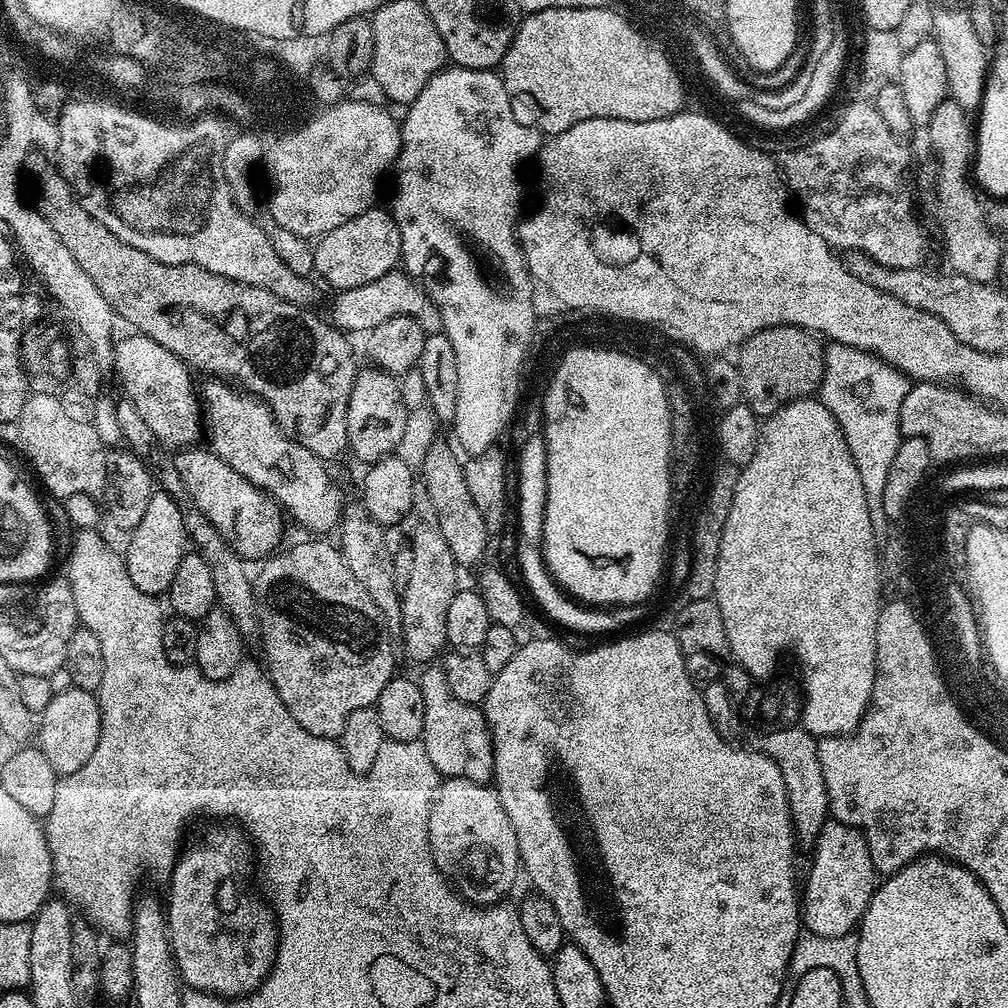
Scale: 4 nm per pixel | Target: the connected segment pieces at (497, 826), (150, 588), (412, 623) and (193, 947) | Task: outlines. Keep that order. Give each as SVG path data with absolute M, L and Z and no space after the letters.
M459 774L441 779L440 787L436 789L436 796L430 806L428 841L434 862L444 879L473 906L501 903L507 897L504 895L511 890L516 875L521 875L522 865L514 826L510 818L506 818L506 810L500 804L500 795L496 793L495 787L487 783L470 781Z
M153 491L142 522L138 522L127 540L128 549L123 549L122 555L130 582L134 582L138 590L154 597L167 593L170 582L174 580L174 573L178 570L178 562L190 544L181 501L170 498L162 491Z
M422 478L413 479L411 484L411 504L404 526L410 532L408 546L413 552L413 570L406 590L401 593L403 634L402 643L407 654L421 664L431 663L445 651L448 635L446 634L446 613L458 591L458 565L446 538L439 526L438 514L431 504L430 492Z
M231 823L213 824L216 825L181 851L170 873L166 901L168 939L179 979L188 983L189 989L221 998L239 998L255 992L272 969L278 947L278 920L271 907L248 889L248 867L254 864L253 841L239 827L231 828Z

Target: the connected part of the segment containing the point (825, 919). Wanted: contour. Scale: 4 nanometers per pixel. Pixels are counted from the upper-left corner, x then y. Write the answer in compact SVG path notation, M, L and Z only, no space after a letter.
M829 819L812 846L814 856L802 888L802 922L818 937L851 935L863 920L869 900L878 887L878 873L869 856L868 844L861 830Z

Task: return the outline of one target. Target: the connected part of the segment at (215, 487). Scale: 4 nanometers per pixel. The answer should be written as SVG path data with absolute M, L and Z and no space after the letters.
M200 447L182 448L172 456L174 466L178 470L178 478L182 478L182 486L186 490L191 507L196 508L206 518L206 522L210 522L210 526L218 530L218 534L222 534L224 541L241 560L260 562L273 555L281 547L280 539L284 536L284 509L276 503L273 496L260 488L255 488L246 478L242 478L238 470L226 466L226 462L222 462L222 458L218 458L215 452L207 447Z

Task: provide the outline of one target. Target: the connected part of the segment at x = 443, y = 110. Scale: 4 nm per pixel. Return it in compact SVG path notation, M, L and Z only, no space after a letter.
M459 66L445 67L443 72L434 74L430 82L418 94L415 100L408 105L406 118L400 124L400 159L399 167L404 167L397 178L396 197L392 200L390 211L396 220L400 231L400 255L402 257L403 271L409 276L418 278L419 283L432 296L432 300L440 307L440 313L444 319L443 333L450 338L450 346L454 346L454 355L458 357L458 406L454 408L454 418L450 422L450 428L456 431L456 440L467 451L469 457L474 455L500 432L501 425L507 420L512 411L512 403L516 397L516 374L521 364L521 355L528 351L524 348L527 344L528 334L531 331L532 300L529 299L528 267L524 261L524 251L520 249L518 239L518 221L521 219L520 203L524 200L524 180L520 177L520 171L528 159L539 153L542 136L535 127L523 124L516 120L517 109L514 101L508 95L504 85L503 75L486 68L462 68Z

